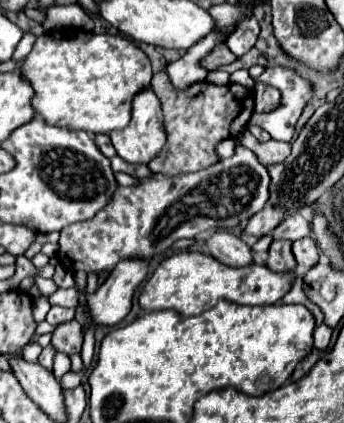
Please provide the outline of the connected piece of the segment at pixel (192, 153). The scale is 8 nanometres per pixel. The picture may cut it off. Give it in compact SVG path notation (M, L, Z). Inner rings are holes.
M165 68L153 76L151 88L163 106L167 144L161 150L161 156L157 156L157 160L149 162L149 168L153 172L161 172L167 176L197 172L197 170L217 164L221 160L215 150L217 144L221 140L227 140L229 136L239 138L255 110L255 100L253 100L251 88L243 88L239 84L217 86L211 82L195 82L189 88L179 92L169 82L169 74L165 72Z

